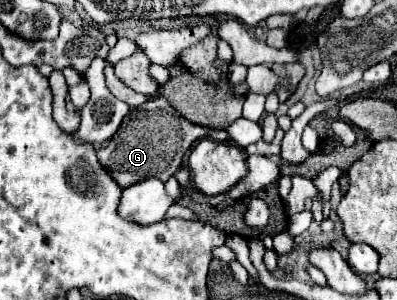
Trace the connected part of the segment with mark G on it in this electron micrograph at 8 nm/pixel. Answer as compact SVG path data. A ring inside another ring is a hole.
M152 98L142 106L130 110L118 134L114 134L114 138L106 148L98 150L98 158L110 170L110 174L118 180L118 184L124 188L136 182L142 182L150 176L162 178L166 182L172 174L176 174L182 168L182 160L186 152L192 148L192 144L196 140L202 140L204 136L218 142L230 140L226 132L192 124L186 118L182 118L166 100Z

